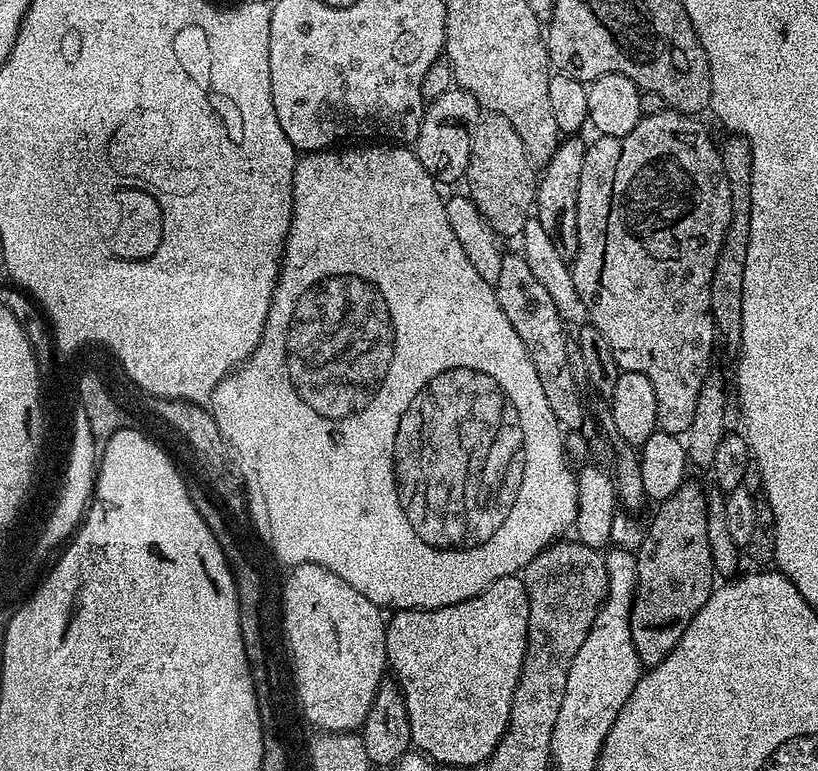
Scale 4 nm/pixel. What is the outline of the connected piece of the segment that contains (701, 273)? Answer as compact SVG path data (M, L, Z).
M671 110L649 116L641 115L638 126L625 136L595 137L593 144L587 145L586 162L582 162L582 178L578 186L578 254L571 261L570 267L574 286L578 286L578 294L582 294L582 302L586 302L588 320L591 327L597 328L610 342L610 350L614 354L614 362L618 362L621 372L637 372L646 374L654 386L654 398L658 402L657 429L671 436L683 437L687 433L690 422L694 422L694 406L698 402L698 390L702 390L704 379L710 374L708 368L712 364L712 343L717 343L716 323L712 321L710 306L710 282L714 278L714 266L718 262L718 254L722 250L722 242L726 238L726 230L732 217L730 202L730 182L726 182L726 174L722 170L722 158L717 141L712 141L710 133L704 129L703 119L686 112Z

